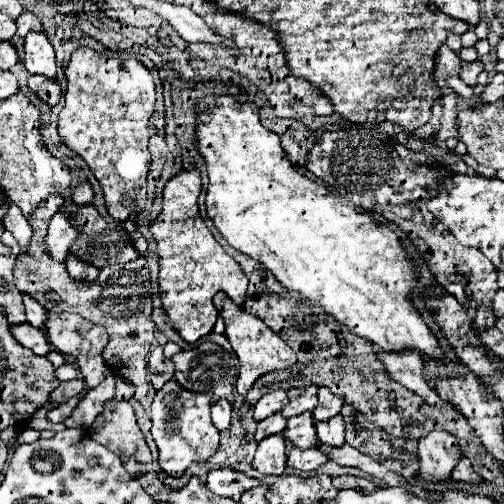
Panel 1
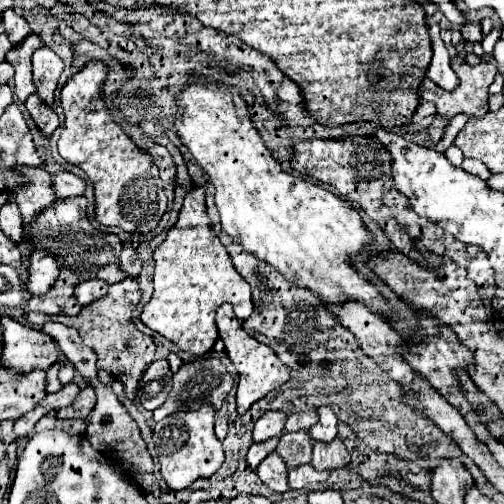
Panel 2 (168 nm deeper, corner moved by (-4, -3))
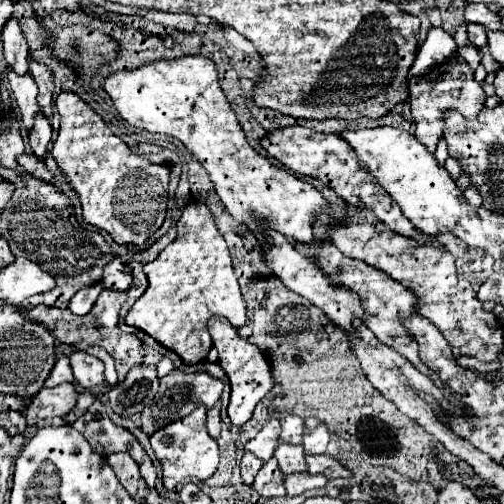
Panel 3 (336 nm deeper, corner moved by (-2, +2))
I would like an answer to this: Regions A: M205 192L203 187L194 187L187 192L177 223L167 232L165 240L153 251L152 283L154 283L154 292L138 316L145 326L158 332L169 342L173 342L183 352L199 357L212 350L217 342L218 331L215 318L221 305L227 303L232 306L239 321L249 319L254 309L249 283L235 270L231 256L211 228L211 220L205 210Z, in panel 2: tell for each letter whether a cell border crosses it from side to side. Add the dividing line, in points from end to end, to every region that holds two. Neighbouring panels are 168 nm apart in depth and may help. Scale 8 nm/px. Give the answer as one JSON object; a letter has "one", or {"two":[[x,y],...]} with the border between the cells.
{"A":"one"}

